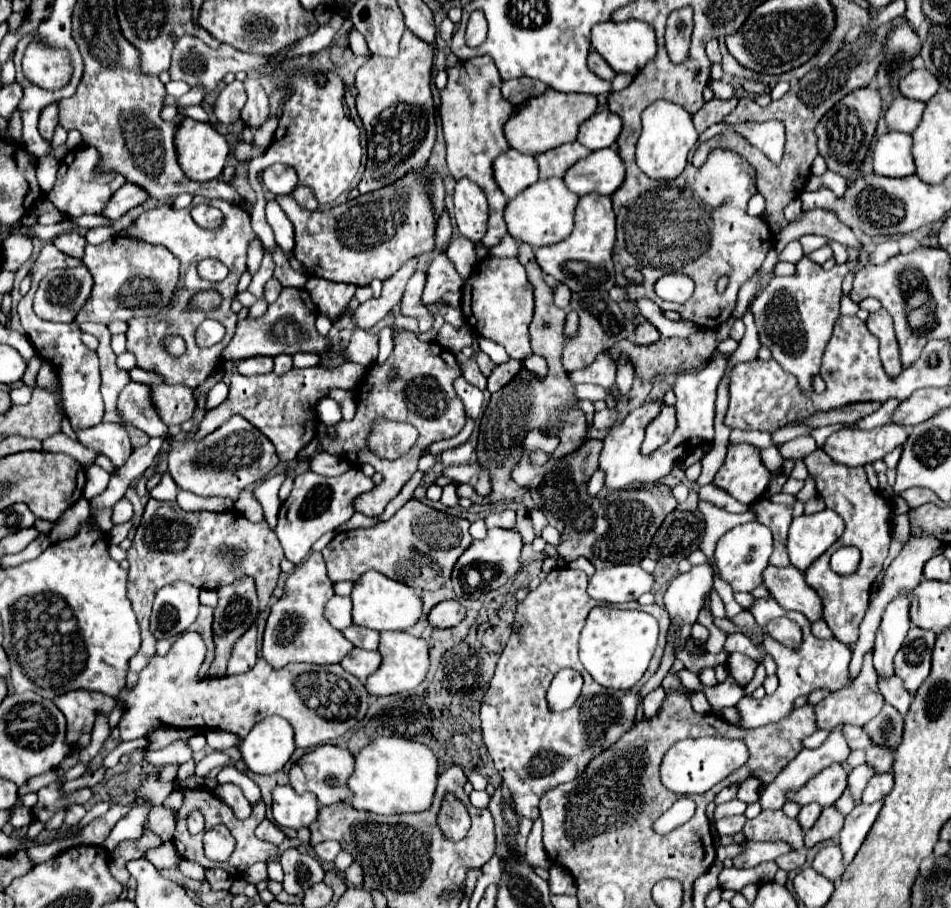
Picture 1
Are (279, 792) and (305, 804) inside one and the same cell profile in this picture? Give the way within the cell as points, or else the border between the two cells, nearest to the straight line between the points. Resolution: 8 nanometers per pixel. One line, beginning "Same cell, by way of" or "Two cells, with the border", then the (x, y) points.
Same cell, by way of (292, 799)

